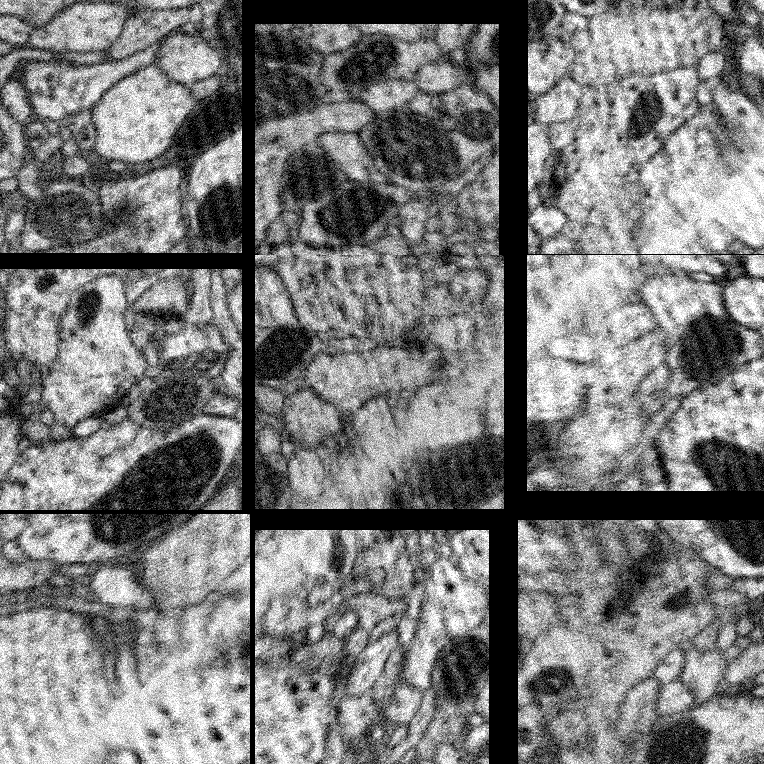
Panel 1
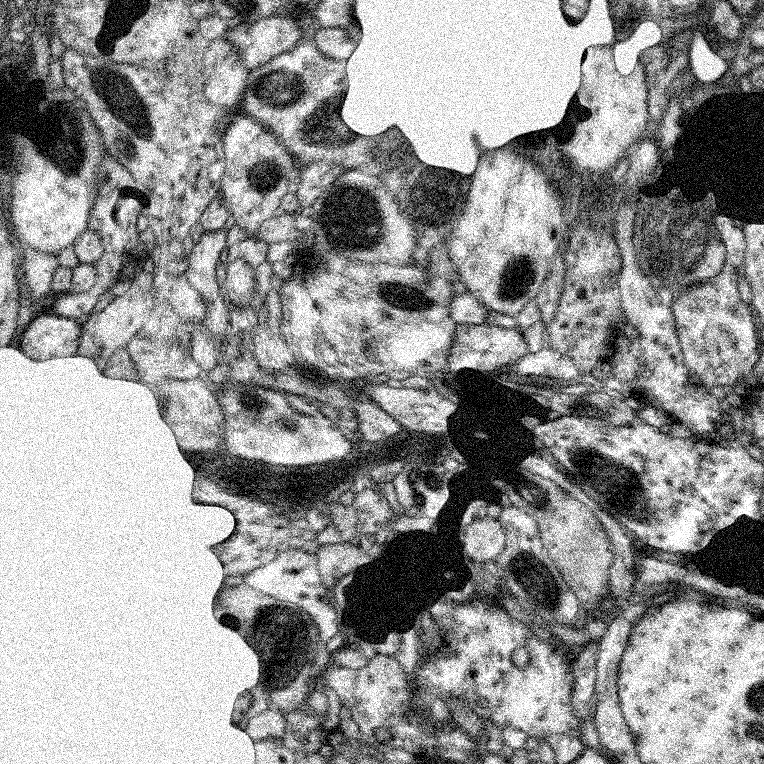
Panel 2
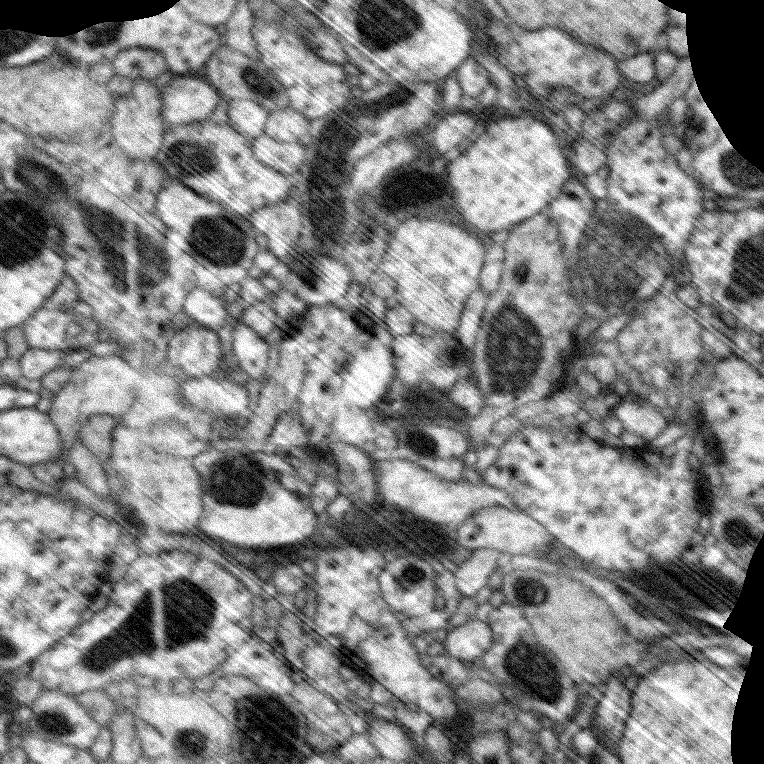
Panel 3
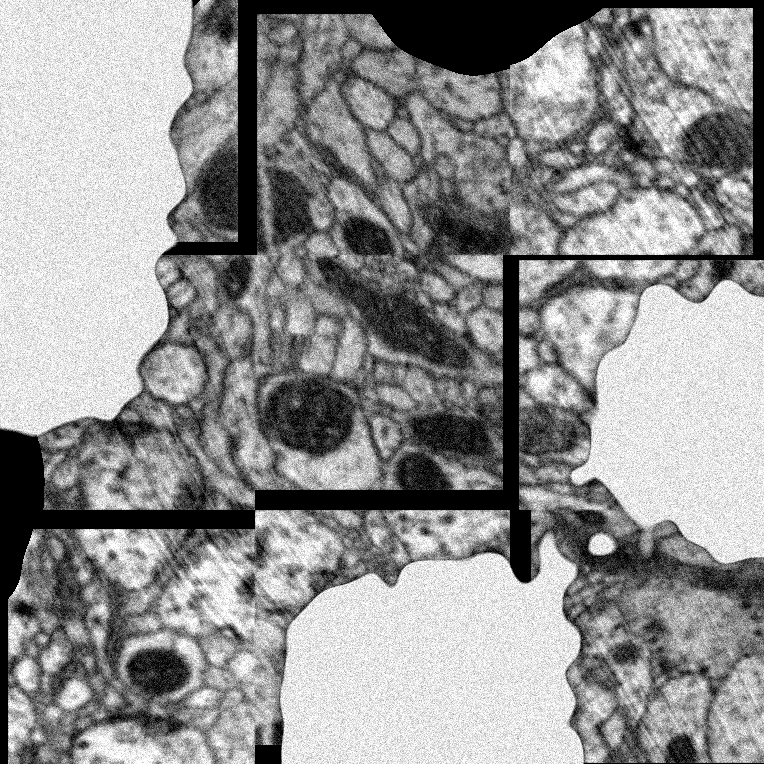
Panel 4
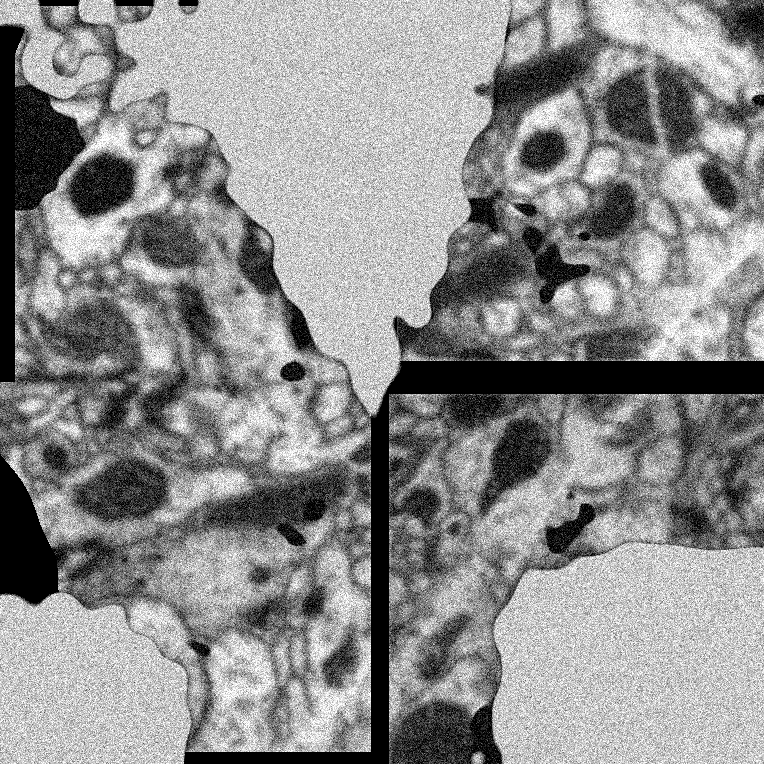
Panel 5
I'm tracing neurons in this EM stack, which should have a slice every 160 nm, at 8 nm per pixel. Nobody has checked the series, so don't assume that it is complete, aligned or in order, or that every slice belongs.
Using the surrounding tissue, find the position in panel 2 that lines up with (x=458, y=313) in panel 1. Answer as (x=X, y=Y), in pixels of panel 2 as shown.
(x=252, y=323)

